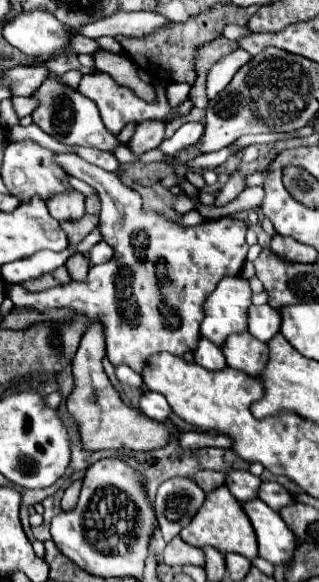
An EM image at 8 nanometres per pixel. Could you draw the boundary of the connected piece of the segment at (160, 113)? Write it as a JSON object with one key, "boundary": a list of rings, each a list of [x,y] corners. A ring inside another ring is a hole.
{"boundary":[[[88,73],[82,77],[80,81],[80,87],[78,91],[92,99],[96,105],[98,105],[98,111],[100,111],[100,117],[104,121],[106,128],[115,136],[122,130],[122,128],[128,123],[138,123],[138,121],[148,121],[148,119],[154,119],[154,121],[170,121],[174,117],[184,117],[188,115],[192,109],[194,109],[194,103],[190,99],[186,99],[184,103],[180,103],[178,107],[172,107],[168,103],[168,97],[166,97],[166,87],[170,83],[166,81],[156,81],[154,85],[154,91],[156,91],[156,99],[154,101],[144,101],[140,97],[136,97],[136,93],[128,87],[122,87],[118,85],[108,73]]]}

